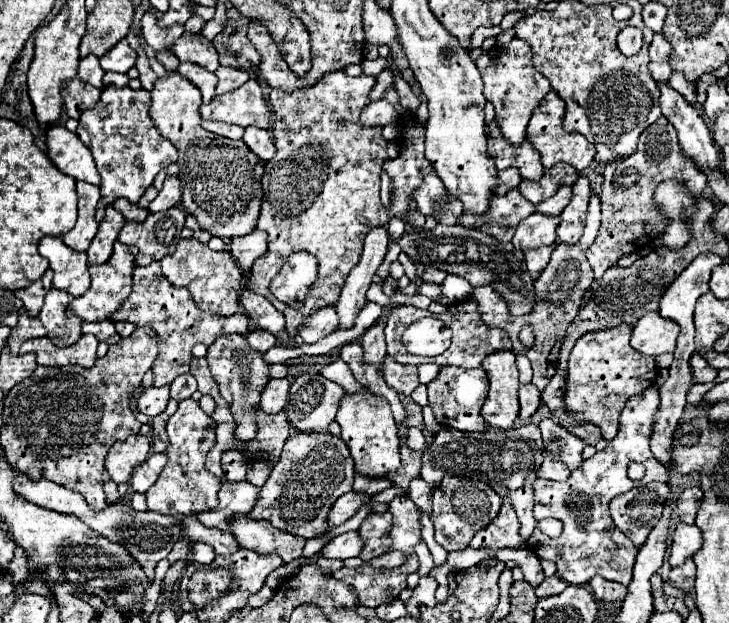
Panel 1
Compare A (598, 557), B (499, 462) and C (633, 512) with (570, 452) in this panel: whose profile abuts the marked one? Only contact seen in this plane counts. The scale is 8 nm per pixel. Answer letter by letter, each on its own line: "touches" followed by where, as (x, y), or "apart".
A: touches (561, 481)
B: touches (542, 450)
C: apart

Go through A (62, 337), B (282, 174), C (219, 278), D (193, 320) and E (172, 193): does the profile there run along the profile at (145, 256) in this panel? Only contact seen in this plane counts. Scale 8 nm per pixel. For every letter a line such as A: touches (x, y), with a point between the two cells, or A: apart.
A: apart
B: apart
C: touches (172, 252)
D: touches (149, 263)
E: touches (164, 210)

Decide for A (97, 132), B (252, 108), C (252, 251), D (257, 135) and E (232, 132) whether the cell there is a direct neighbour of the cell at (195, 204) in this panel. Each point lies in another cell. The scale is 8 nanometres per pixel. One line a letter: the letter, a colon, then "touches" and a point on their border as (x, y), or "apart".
A: touches (159, 131)
B: touches (200, 112)
C: touches (242, 236)
D: touches (253, 151)
E: touches (218, 134)

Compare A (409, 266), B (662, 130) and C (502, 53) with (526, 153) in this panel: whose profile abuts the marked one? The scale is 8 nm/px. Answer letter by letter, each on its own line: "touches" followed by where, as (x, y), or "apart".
A: apart
B: apart
C: touches (504, 136)

